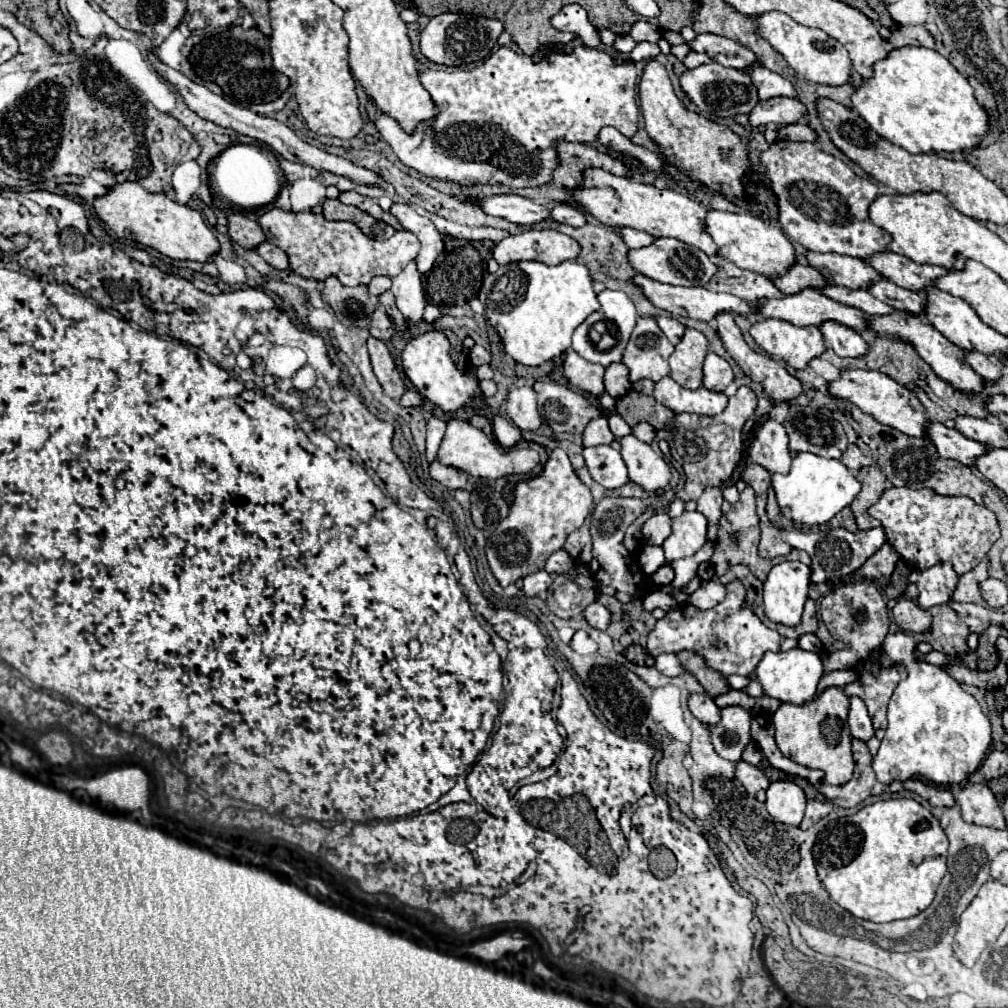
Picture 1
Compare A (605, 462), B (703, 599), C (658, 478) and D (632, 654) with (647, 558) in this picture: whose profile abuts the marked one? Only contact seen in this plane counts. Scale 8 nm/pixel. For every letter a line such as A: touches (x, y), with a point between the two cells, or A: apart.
A: apart
B: apart
C: apart
D: apart

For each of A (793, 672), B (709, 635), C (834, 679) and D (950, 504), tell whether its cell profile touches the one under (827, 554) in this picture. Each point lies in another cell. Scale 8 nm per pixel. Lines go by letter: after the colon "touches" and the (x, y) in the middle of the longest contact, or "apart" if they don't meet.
A: apart
B: apart
C: apart
D: touches (885, 533)

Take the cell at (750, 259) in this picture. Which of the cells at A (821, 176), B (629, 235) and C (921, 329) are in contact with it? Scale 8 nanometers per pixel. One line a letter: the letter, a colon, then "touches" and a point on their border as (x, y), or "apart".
A: touches (786, 233)
B: apart
C: apart

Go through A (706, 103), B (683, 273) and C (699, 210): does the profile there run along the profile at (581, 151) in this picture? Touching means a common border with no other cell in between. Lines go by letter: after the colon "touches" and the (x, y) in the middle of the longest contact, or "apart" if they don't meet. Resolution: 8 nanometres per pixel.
A: apart
B: apart
C: touches (601, 169)

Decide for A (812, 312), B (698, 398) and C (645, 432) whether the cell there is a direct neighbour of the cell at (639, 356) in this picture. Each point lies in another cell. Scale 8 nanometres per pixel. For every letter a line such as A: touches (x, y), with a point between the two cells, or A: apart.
A: apart
B: touches (662, 377)
C: apart

